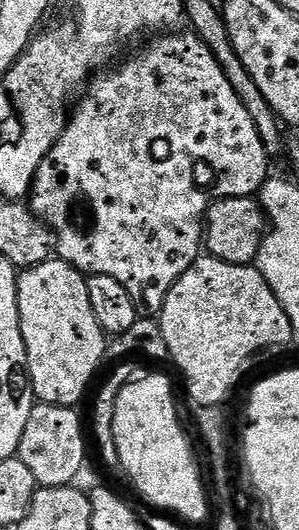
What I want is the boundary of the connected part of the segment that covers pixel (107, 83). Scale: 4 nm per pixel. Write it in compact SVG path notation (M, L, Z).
M164 33L153 38L156 40L145 51L138 52L133 59L126 60L121 67L116 67L113 71L105 70L97 74L87 84L86 90L79 96L80 104L77 107L75 104L69 121L60 134L60 140L54 145L54 149L50 149L50 153L46 153L42 165L38 165L38 173L34 177L30 192L30 210L49 232L54 234L55 254L85 276L114 277L114 281L120 282L130 292L137 308L148 317L159 316L164 307L164 299L178 281L178 277L182 277L182 273L186 273L186 269L190 269L190 265L194 265L194 261L201 258L204 247L204 221L210 200L255 196L270 178L270 156L264 150L264 142L260 139L250 113L246 113L246 105L242 105L242 101L238 101L238 93L230 89L230 81L226 81L226 73L222 73L214 53L210 53L210 49L200 40L199 35L180 34Z

